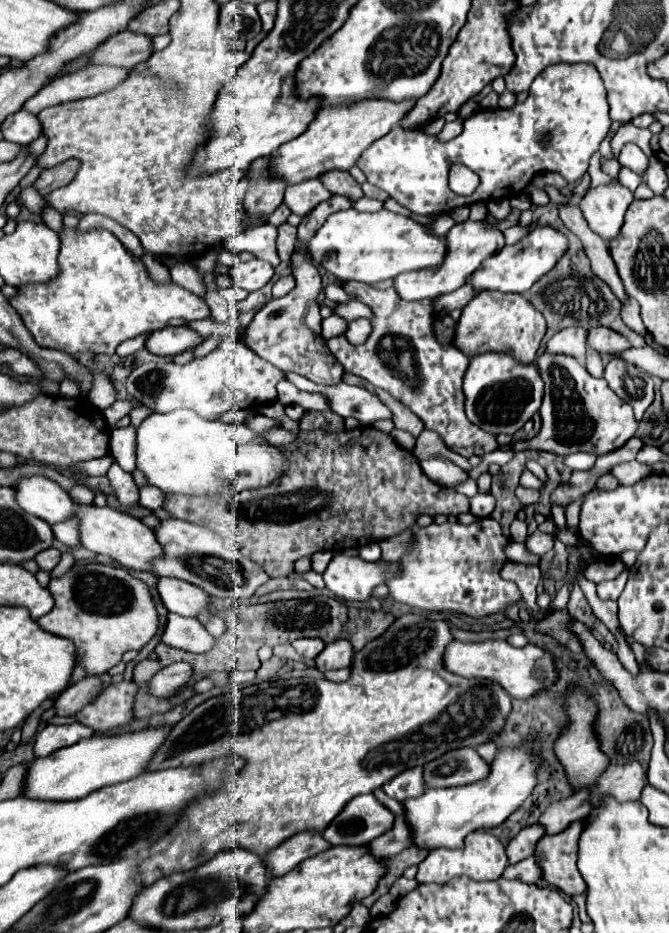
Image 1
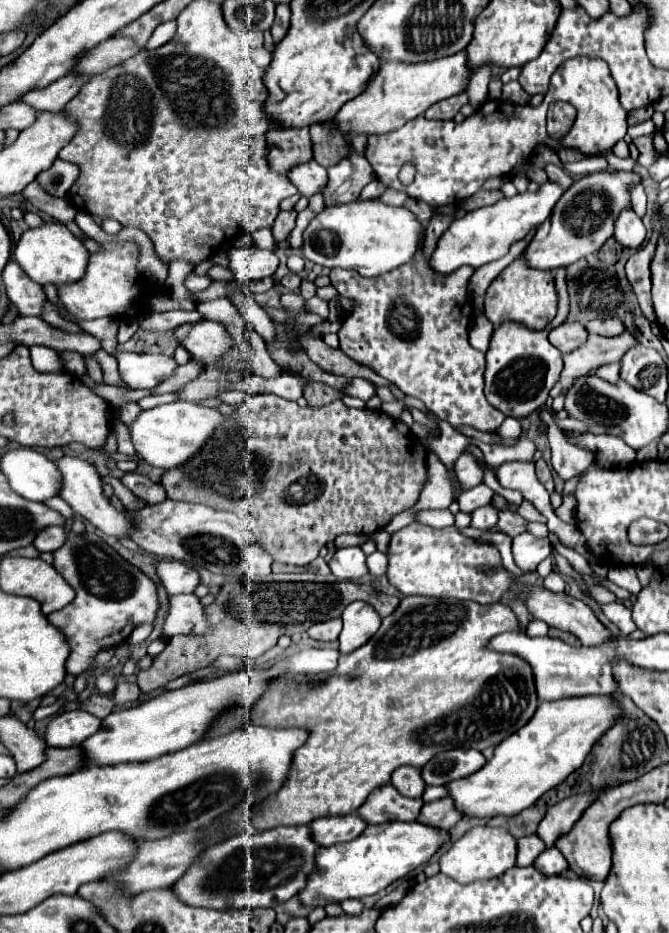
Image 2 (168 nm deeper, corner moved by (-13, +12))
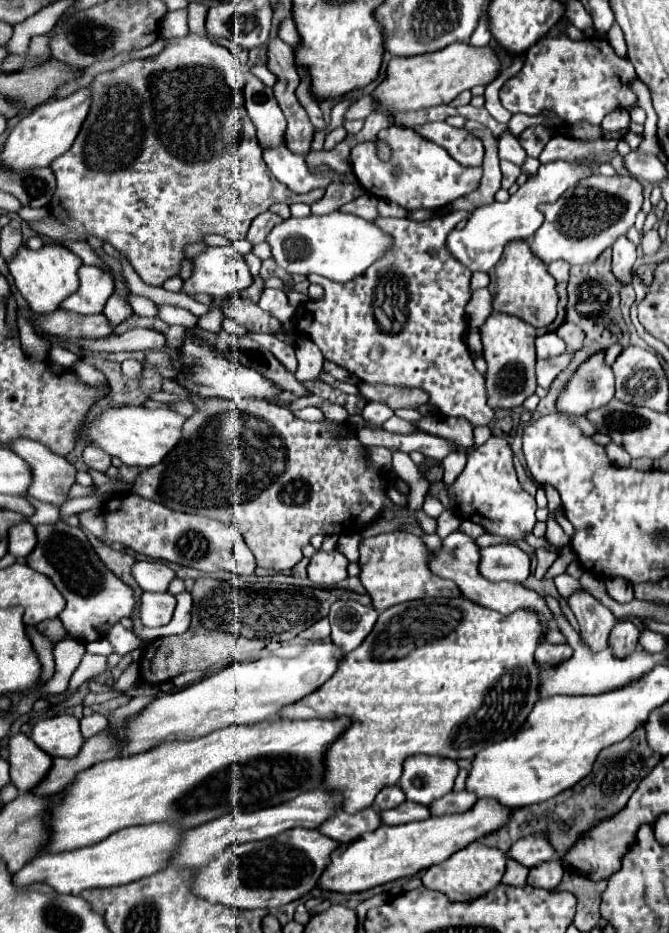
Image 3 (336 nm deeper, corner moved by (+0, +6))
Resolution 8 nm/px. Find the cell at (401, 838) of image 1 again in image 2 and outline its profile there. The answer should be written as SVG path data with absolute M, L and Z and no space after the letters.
M438 799L432 803L424 803L418 815L418 823L428 825L428 827L436 827L436 829L450 829L458 819L458 815L454 815L454 807L450 807L450 799Z

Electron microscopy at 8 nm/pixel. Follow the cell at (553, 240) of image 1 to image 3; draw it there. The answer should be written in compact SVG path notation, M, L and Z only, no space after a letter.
M593 175L585 179L583 185L569 187L559 201L541 205L545 221L533 235L531 249L541 261L545 261L545 265L557 259L563 259L569 265L591 263L611 247L617 237L627 235L643 207L643 199L643 185L635 177Z

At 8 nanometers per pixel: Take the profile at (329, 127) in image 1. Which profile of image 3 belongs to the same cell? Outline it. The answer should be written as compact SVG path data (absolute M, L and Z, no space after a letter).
M453 43L441 51L413 55L413 57L393 57L387 67L387 77L377 85L373 97L379 101L379 109L387 115L393 111L417 111L453 101L459 93L475 87L489 85L501 73L501 59L497 53L485 47L473 47L469 43Z

